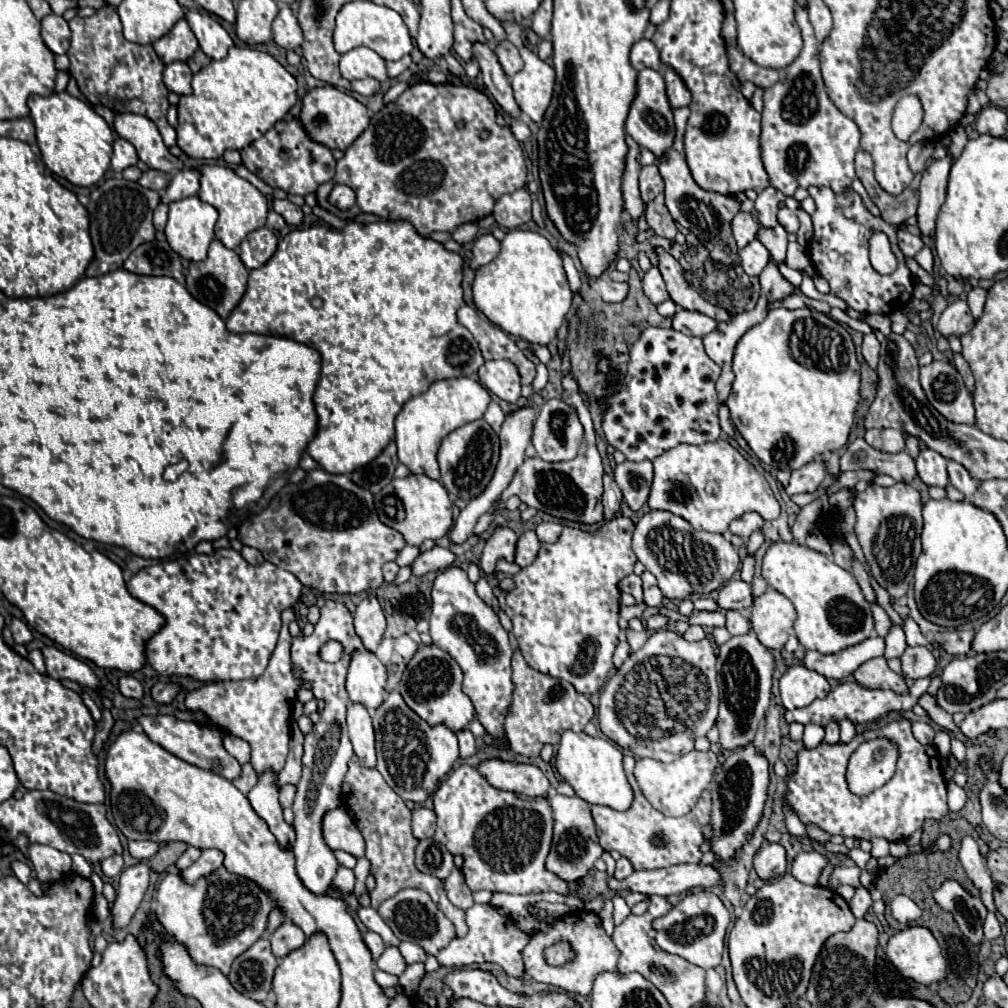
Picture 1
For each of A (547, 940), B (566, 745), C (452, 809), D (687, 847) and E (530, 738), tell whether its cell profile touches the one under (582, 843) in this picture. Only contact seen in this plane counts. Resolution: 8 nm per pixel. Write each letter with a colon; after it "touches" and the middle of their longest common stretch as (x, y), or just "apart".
A: apart
B: touches (583, 799)
C: touches (550, 847)
D: touches (591, 815)
E: apart

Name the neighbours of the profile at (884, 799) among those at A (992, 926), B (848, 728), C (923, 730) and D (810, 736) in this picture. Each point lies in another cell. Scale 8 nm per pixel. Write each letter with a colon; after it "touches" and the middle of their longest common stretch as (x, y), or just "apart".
A: apart
B: touches (849, 740)
C: touches (915, 737)
D: touches (814, 746)

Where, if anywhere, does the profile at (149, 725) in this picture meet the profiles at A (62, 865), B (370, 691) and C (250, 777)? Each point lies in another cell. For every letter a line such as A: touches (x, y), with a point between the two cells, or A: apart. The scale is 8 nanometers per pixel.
A: apart
B: apart
C: touches (240, 775)

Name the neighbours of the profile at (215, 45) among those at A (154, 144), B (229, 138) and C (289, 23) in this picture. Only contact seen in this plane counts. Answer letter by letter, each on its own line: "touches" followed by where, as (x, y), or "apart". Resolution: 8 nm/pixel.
A: apart
B: touches (224, 57)
C: apart

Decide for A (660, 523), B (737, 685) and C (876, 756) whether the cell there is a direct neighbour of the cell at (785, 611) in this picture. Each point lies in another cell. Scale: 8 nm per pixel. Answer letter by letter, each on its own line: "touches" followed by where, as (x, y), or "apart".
A: apart
B: touches (761, 642)
C: apart

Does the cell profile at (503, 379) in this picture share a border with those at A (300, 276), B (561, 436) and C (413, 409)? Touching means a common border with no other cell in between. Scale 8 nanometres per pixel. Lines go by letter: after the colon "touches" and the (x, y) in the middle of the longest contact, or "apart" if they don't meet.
A: touches (479, 368)
B: apart
C: touches (485, 387)

